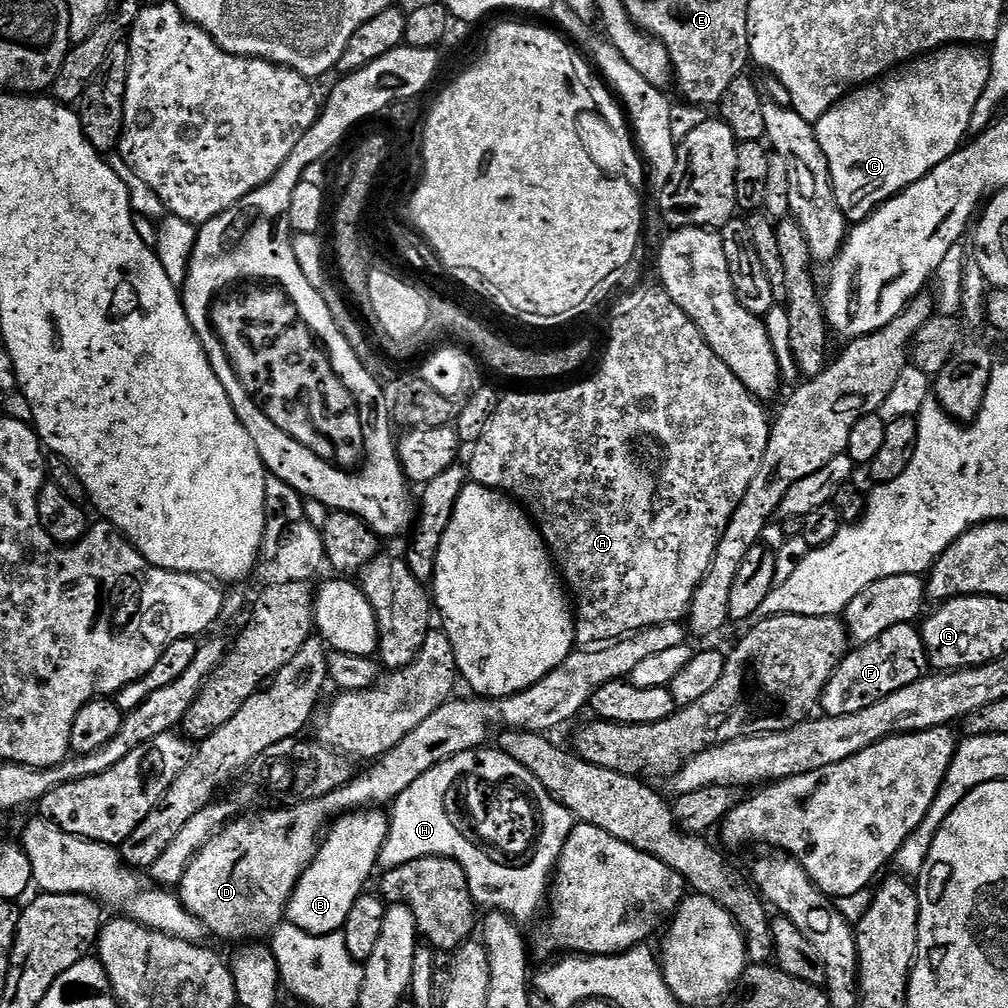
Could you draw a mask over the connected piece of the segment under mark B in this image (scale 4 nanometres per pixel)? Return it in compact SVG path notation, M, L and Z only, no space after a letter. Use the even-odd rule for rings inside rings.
M353 810L337 815L331 821L326 835L317 847L316 857L309 862L307 870L304 871L292 892L286 913L287 923L298 926L298 930L306 930L306 934L314 934L315 936L325 936L343 929L346 917L350 915L354 902L359 896L365 895L367 888L364 887L367 886L372 871L380 864L380 851L388 837L389 821L389 817L385 813L383 816L380 812L383 811Z

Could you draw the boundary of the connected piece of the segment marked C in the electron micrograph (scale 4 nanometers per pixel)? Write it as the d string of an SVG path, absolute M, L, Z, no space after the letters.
M954 44L918 56L899 68L885 72L879 80L852 89L820 120L815 121L817 140L829 163L834 196L848 222L859 222L871 216L891 196L918 182L934 166L950 158L969 135L974 106L990 76L989 53L971 44Z

